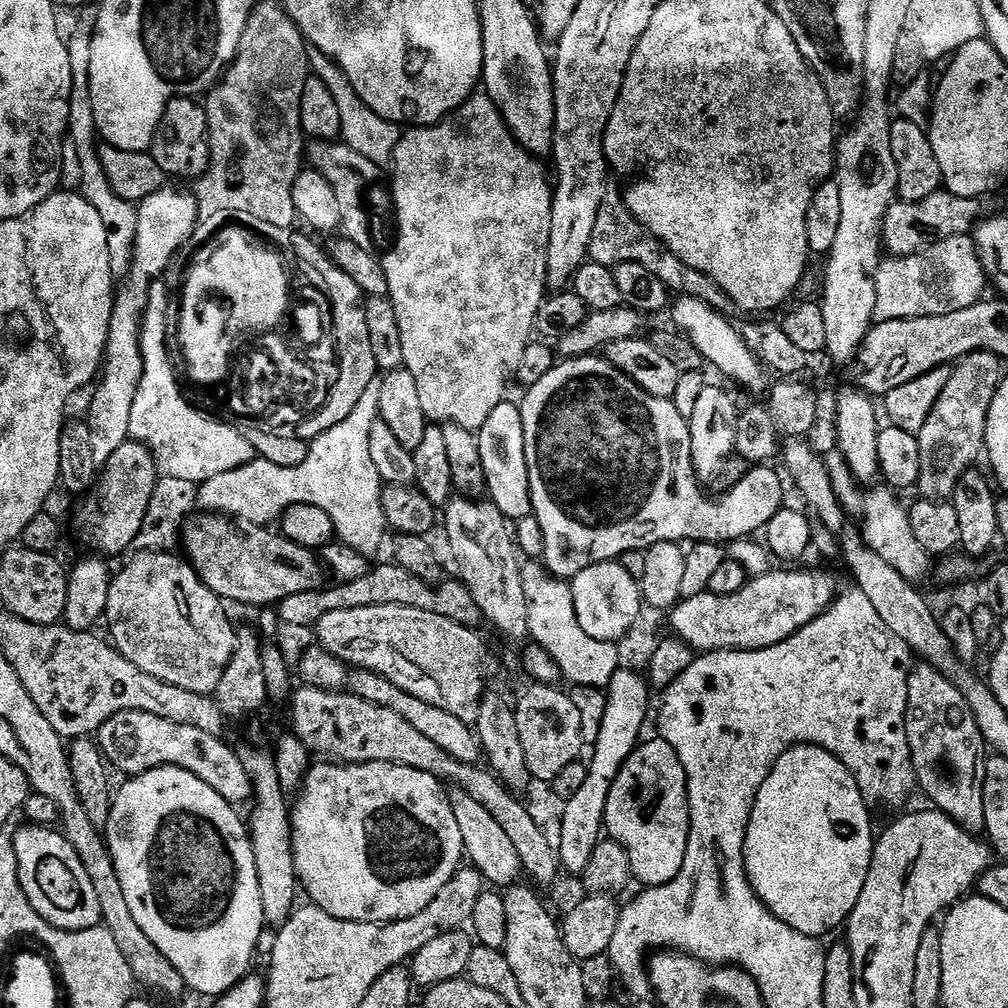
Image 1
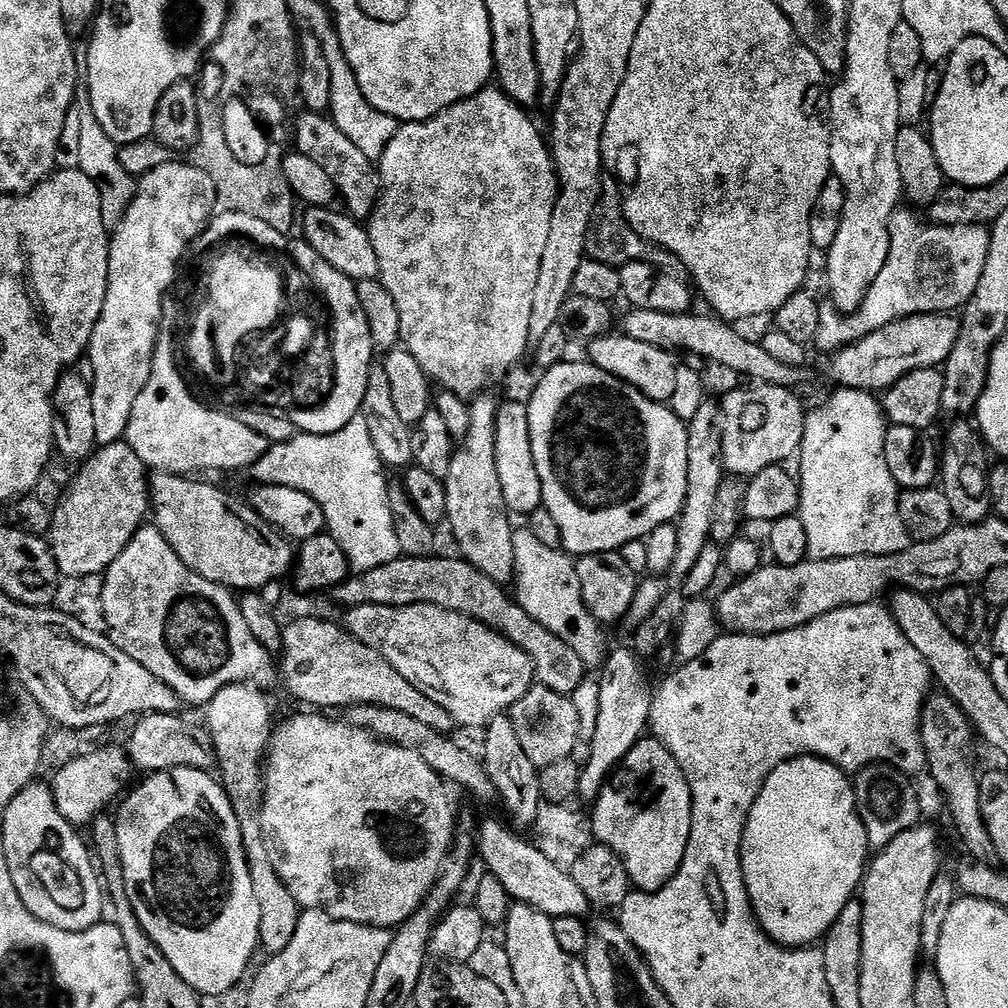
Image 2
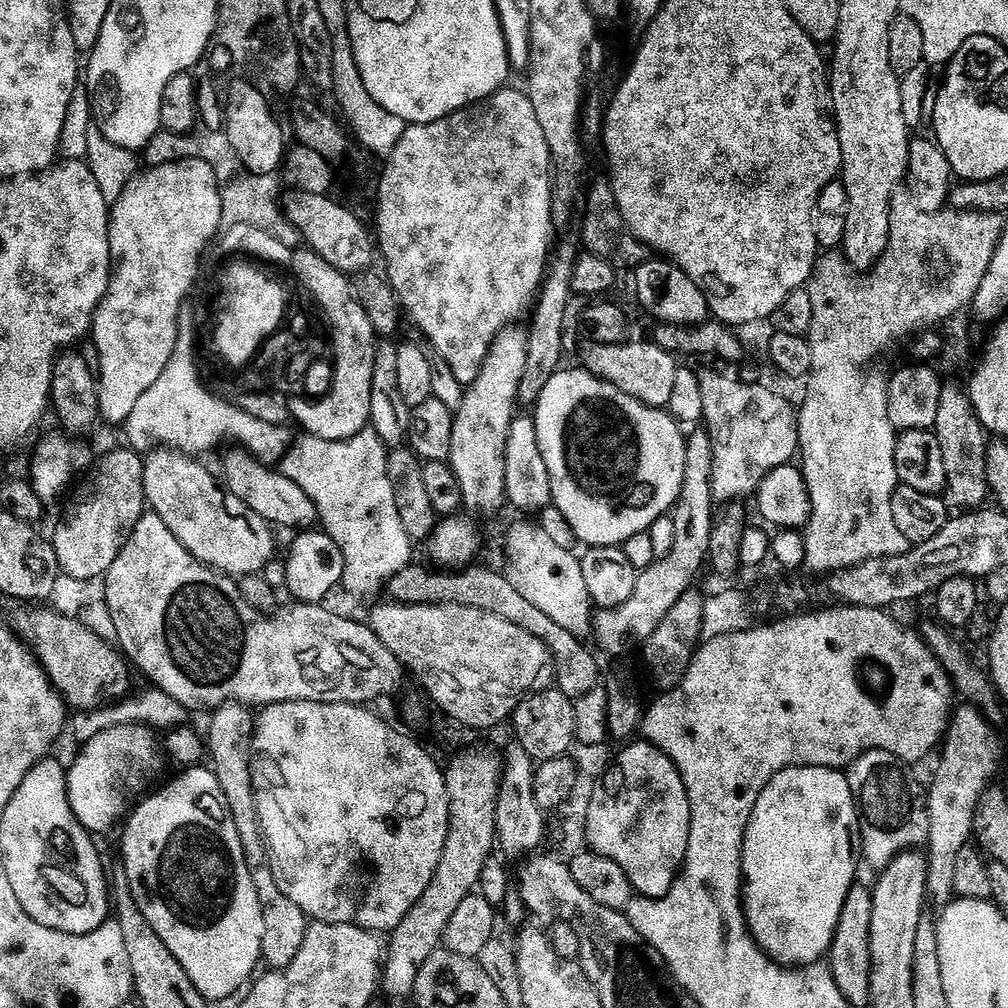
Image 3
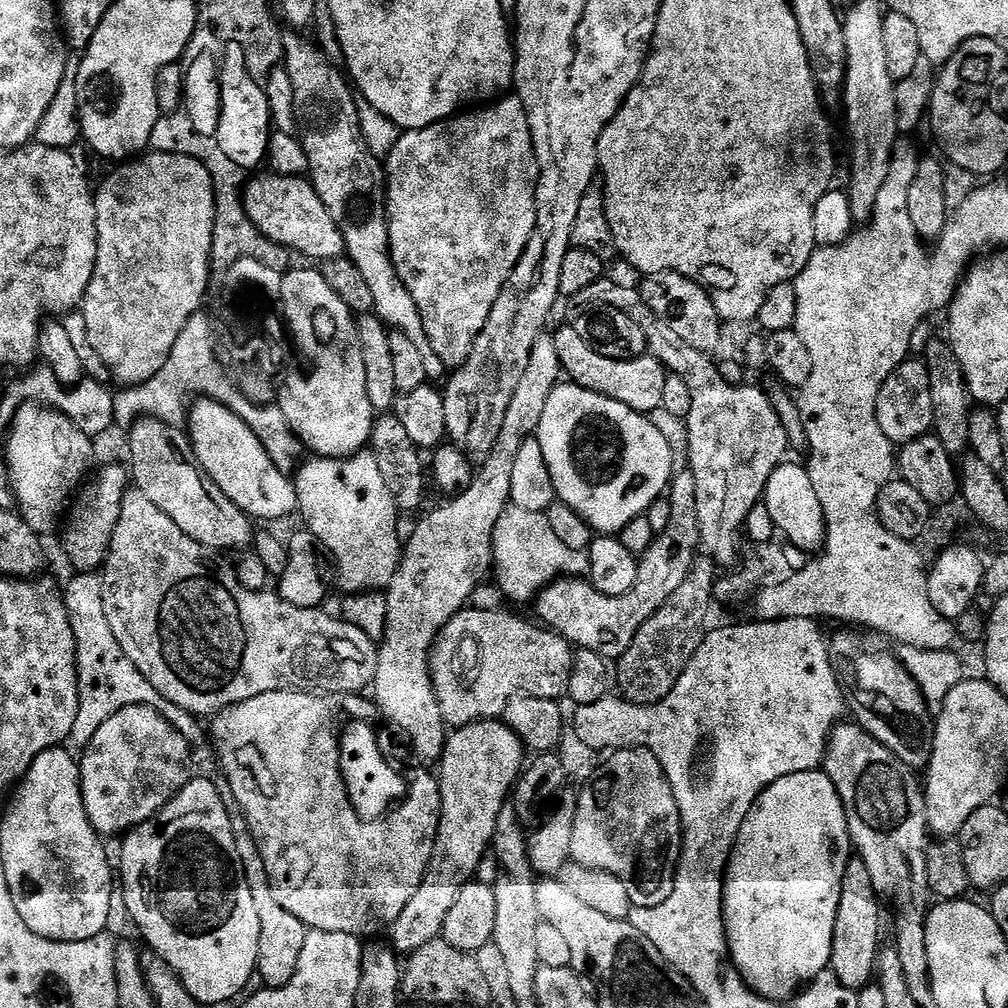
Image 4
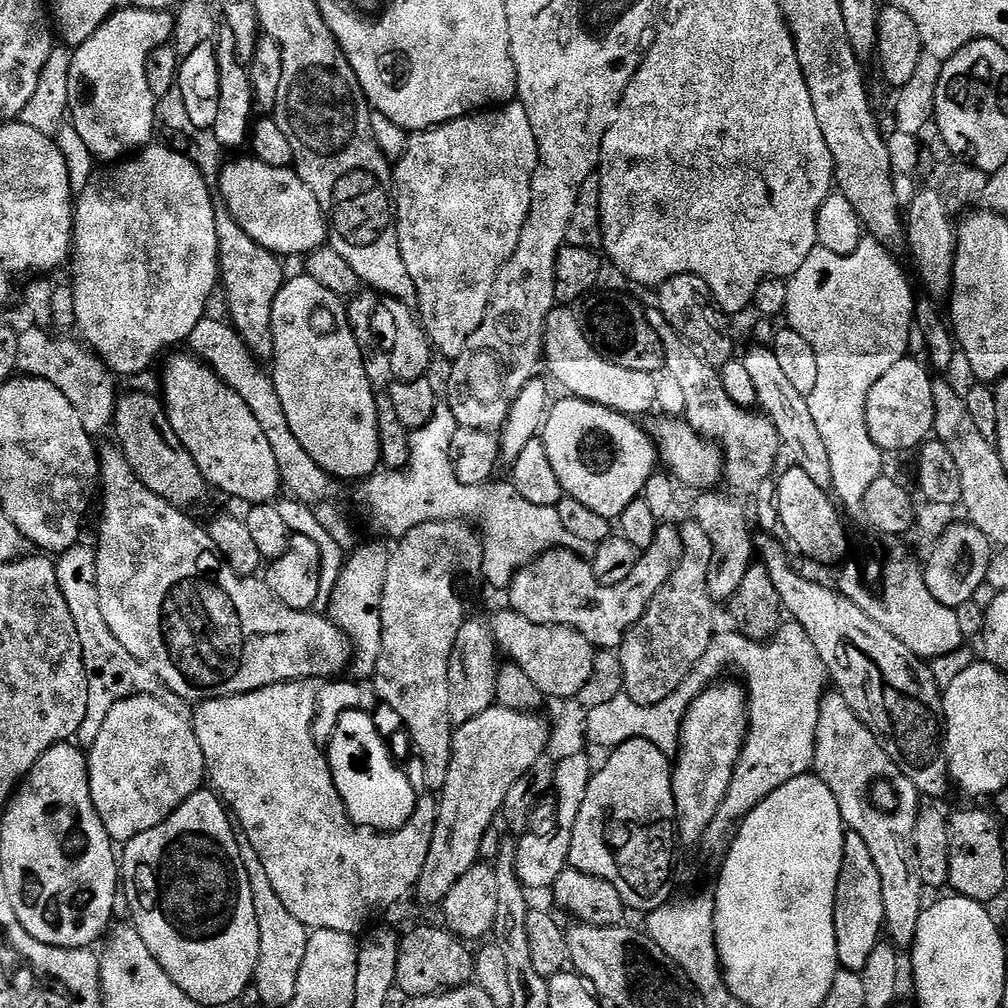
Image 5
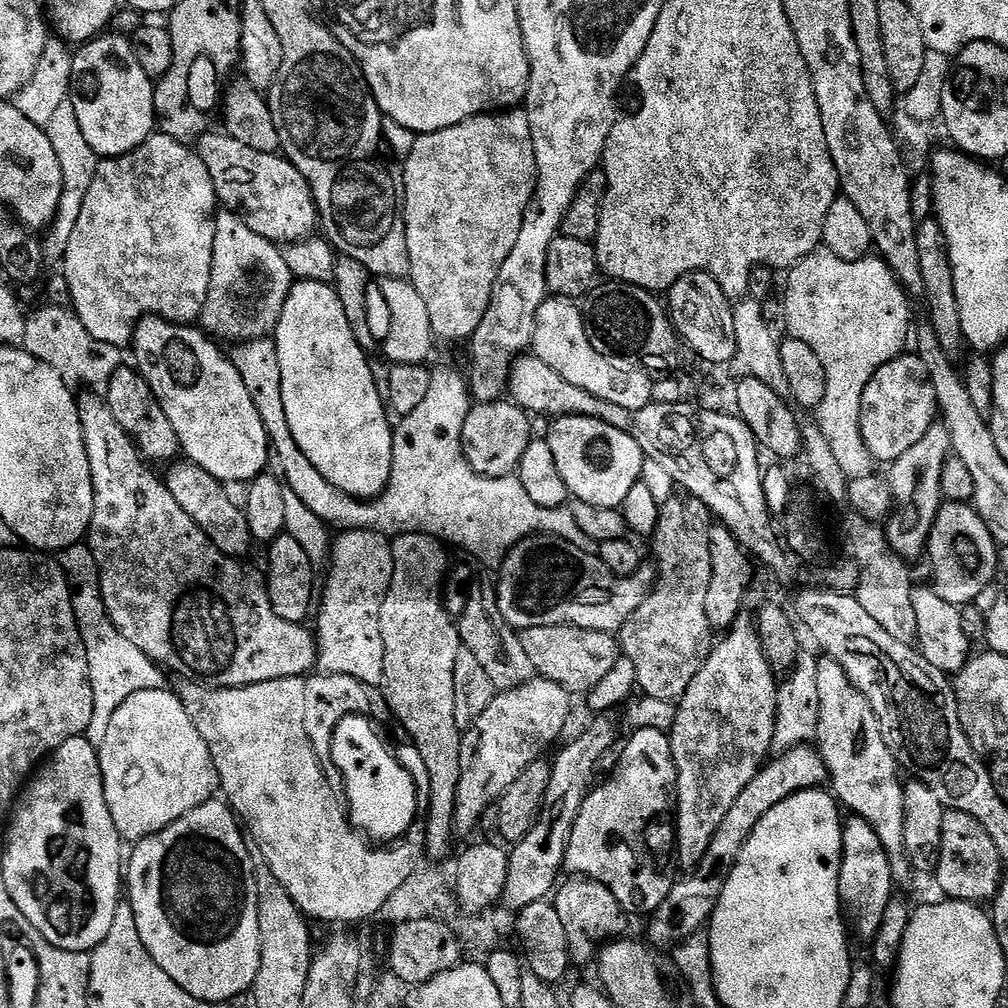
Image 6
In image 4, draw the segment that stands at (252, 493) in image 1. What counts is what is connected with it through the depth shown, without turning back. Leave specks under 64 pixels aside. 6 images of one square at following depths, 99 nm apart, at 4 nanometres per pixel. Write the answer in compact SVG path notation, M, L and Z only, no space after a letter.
M361 450L354 456L344 456L340 460L335 460L333 456L316 456L312 460L305 459L299 465L298 471L294 476L296 486L296 495L298 497L298 512L299 515L304 515L307 531L314 533L325 546L328 547L328 554L334 561L335 571L338 573L338 588L344 591L344 594L376 594L381 590L387 589L392 583L394 574L400 565L400 557L402 555L402 536L400 540L400 532L396 529L396 516L398 509L395 498L391 496L389 487L386 486L385 479L382 478L381 471L378 470L378 465L371 451Z

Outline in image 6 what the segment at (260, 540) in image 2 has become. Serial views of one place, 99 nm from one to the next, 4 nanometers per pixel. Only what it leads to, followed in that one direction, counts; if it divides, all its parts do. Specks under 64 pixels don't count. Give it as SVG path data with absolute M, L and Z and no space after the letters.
M121 366L114 370L108 383L106 399L110 406L110 414L118 418L118 426L126 430L126 434L136 444L145 461L175 461L181 455L180 443L178 434L174 434L174 426L170 426L170 418L166 418L166 410L162 410L160 399L154 394L154 390L150 390L146 378L142 378L139 372L131 367L128 368Z

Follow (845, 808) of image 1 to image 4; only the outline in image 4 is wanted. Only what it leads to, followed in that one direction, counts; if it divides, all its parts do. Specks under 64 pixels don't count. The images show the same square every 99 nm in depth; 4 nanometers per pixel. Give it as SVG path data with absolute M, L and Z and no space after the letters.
M822 770L790 774L778 778L763 794L756 799L756 805L750 810L746 822L736 839L736 848L728 863L728 875L724 878L724 925L728 935L728 949L732 952L732 960L736 969L744 976L759 995L768 1000L787 1002L812 983L818 974L829 971L831 948L834 942L835 916L838 914L839 895L842 894L842 878L846 874L848 861L854 856L852 839L848 833L848 819L844 813L844 803L830 778Z

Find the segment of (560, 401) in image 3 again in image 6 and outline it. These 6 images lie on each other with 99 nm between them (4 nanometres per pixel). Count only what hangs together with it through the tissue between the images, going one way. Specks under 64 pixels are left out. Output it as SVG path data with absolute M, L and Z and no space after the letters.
M561 416L551 424L546 439L569 493L575 499L590 502L590 506L620 508L631 488L640 482L646 457L638 442L630 434L606 426L606 422L585 416Z

